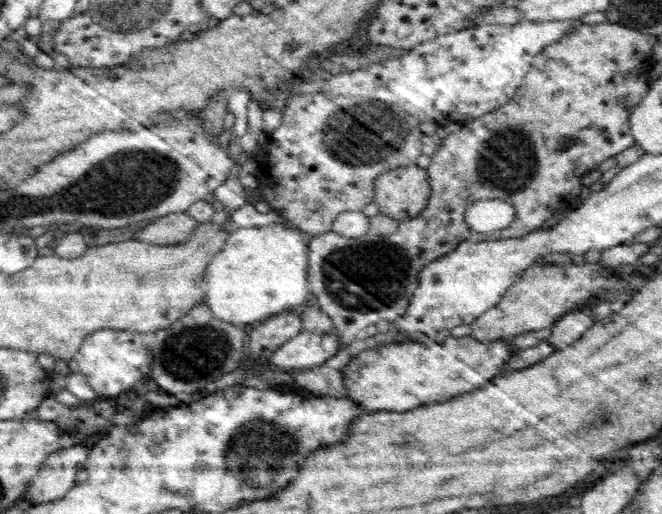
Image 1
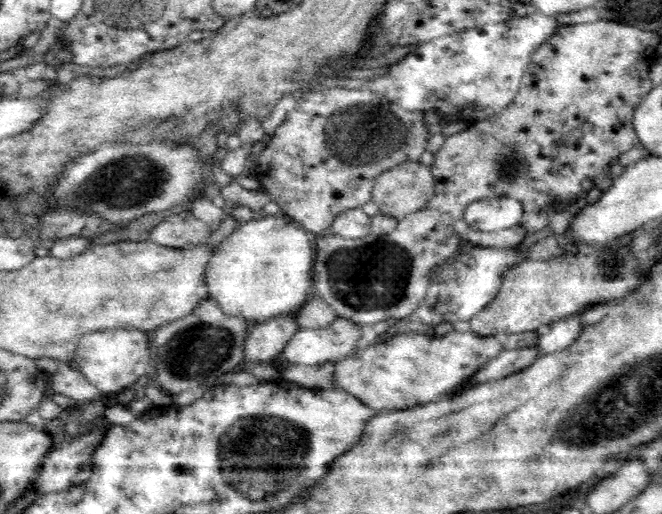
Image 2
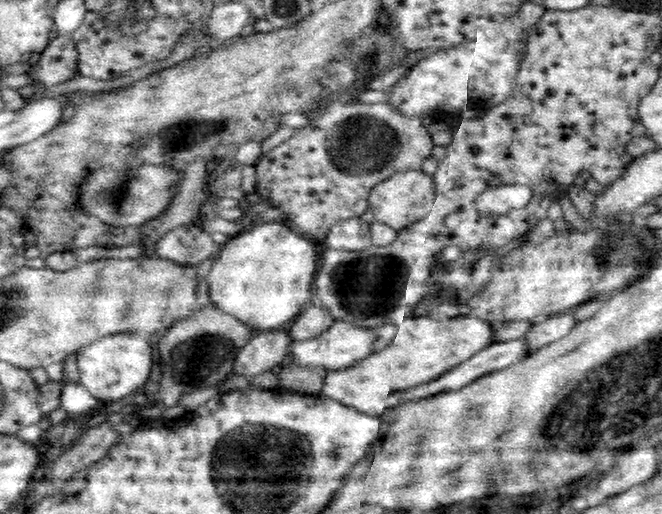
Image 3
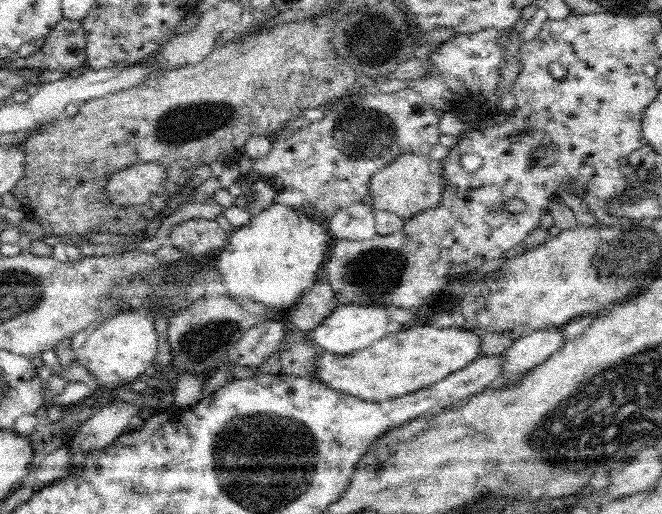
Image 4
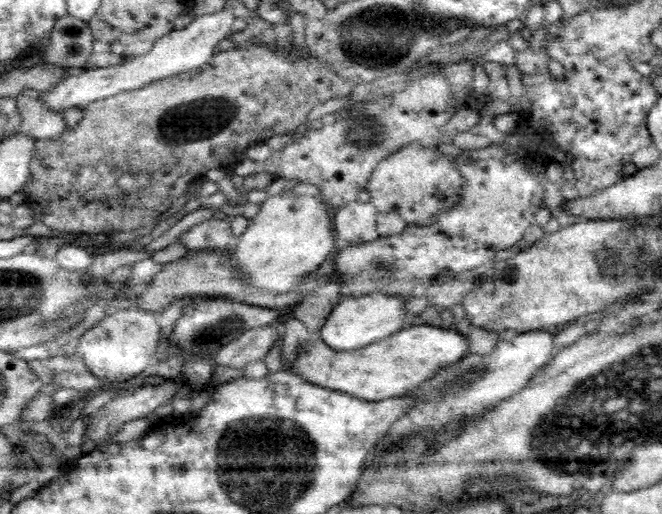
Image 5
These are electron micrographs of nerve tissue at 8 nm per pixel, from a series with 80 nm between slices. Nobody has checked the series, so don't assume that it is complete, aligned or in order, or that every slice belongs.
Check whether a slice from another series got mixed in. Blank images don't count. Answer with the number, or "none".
none

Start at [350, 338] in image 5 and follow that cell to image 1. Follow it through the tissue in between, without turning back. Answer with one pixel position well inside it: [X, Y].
[308, 350]

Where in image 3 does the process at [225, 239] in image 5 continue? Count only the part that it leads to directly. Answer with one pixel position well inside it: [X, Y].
[187, 245]

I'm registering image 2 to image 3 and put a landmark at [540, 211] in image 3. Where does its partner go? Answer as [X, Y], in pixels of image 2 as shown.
[538, 222]

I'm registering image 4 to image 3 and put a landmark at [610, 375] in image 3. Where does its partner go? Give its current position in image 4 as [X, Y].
[608, 386]

